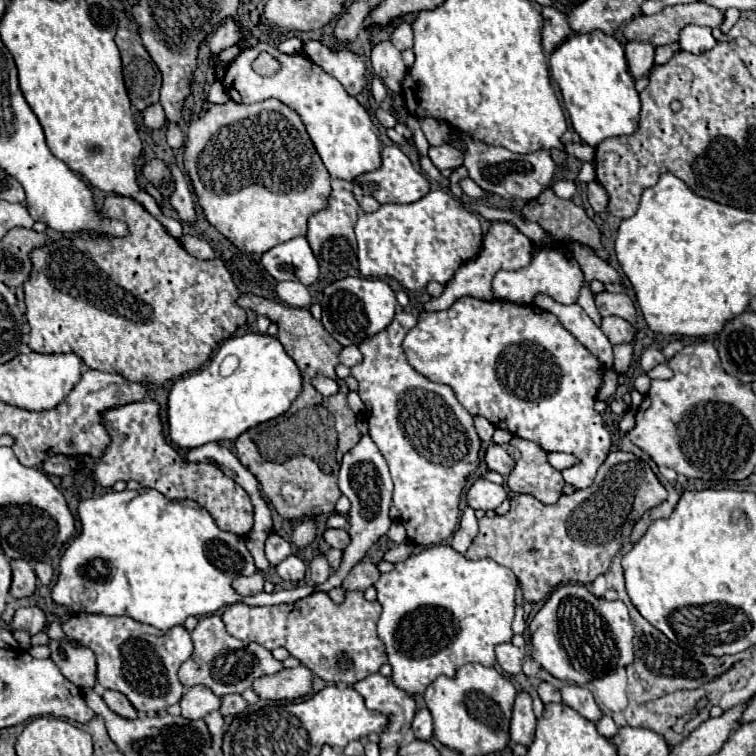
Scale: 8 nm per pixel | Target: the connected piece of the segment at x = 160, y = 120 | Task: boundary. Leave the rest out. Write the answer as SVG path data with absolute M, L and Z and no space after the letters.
M153 104L151 108L143 110L143 124L149 130L159 130L159 128L165 126L165 122L167 122L167 118L165 118L165 112L163 112L161 104Z

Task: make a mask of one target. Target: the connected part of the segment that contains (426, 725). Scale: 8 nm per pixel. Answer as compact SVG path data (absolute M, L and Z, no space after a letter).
M421 708L413 720L413 732L415 732L415 738L419 740L431 740L433 736L433 718L431 718L431 712L427 708Z

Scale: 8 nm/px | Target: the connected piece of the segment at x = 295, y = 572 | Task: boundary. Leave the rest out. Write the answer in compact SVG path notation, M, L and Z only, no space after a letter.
M291 554L287 556L283 562L277 564L277 574L283 578L283 580L289 580L289 582L301 582L305 578L305 564L301 562L301 558L297 554Z

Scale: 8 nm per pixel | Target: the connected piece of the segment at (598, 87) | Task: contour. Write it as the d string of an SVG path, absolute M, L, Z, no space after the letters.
M601 30L587 34L575 32L551 52L549 68L561 88L571 124L585 144L595 148L605 138L635 132L641 108L639 94L635 92L635 82L627 72L623 46L613 36Z

